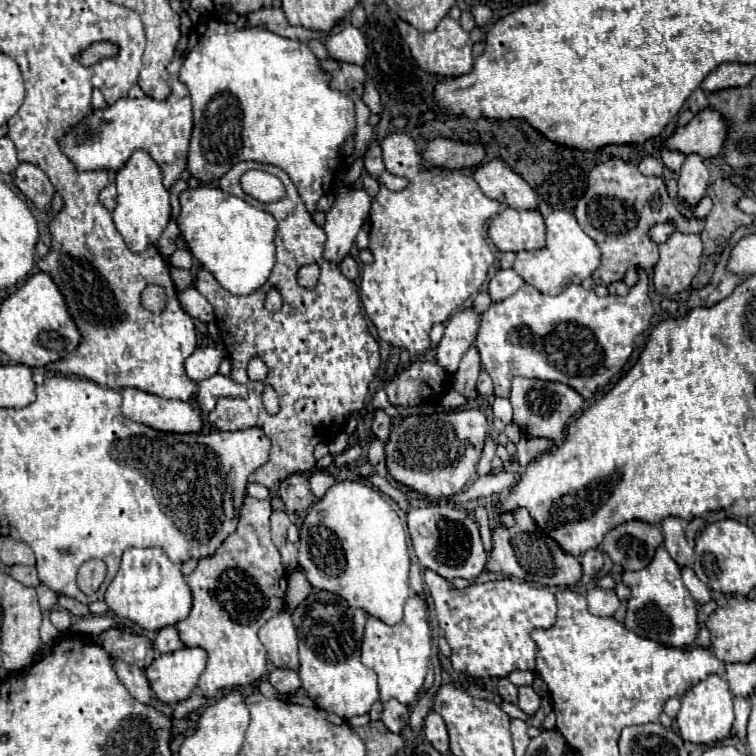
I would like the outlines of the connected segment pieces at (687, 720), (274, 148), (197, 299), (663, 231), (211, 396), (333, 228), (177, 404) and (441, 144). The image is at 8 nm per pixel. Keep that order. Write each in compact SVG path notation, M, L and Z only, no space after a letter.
M709 675L707 679L693 685L681 697L677 725L679 725L683 741L687 743L711 745L711 743L727 739L731 735L731 725L733 725L733 695L729 691L729 683L719 675Z
M207 19L195 25L189 35L179 79L187 85L193 101L193 135L187 169L195 179L213 183L221 179L237 159L269 163L291 177L307 211L315 211L319 197L333 187L335 173L341 167L341 145L355 137L357 123L353 101L343 93L329 89L325 73L317 69L317 57L305 43L257 27L237 29L233 23Z
M187 287L183 291L177 291L177 297L179 297L179 303L181 303L183 311L189 317L199 319L203 323L209 323L209 321L215 319L213 307L209 305L209 301L205 297L201 297L201 293L195 287Z
M671 221L669 223L657 223L649 229L649 239L655 243L665 243L675 231L677 231L677 225Z
M213 375L205 381L199 381L199 393L197 393L197 405L203 413L209 413L215 409L217 397L233 397L233 399L245 399L247 389L245 385L235 383L231 377L225 375Z
M337 187L335 205L327 213L327 223L323 227L327 241L323 257L331 263L341 263L363 227L363 221L369 213L369 201L371 197L363 189L347 189Z
M123 389L121 411L131 421L173 433L197 433L203 427L201 411L193 403L163 399L141 389Z
M433 139L423 157L425 165L441 165L443 169L471 169L483 161L485 147L481 143Z

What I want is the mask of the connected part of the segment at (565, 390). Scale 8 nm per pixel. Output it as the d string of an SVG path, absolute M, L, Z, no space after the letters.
M515 377L511 387L511 405L513 405L513 421L531 437L545 437L555 445L561 445L565 435L567 421L581 409L583 397L563 383L551 383L541 379L525 379Z

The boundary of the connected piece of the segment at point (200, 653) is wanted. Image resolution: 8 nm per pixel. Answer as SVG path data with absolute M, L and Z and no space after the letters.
M183 647L177 653L159 655L145 669L155 699L161 703L179 703L187 699L195 691L197 679L205 671L205 663L207 653L199 647Z

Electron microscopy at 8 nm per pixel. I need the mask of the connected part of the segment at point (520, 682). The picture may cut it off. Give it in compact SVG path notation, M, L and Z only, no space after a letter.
M513 671L509 675L509 681L517 687L523 687L523 685L533 685L535 681L535 673L529 673L529 671Z

